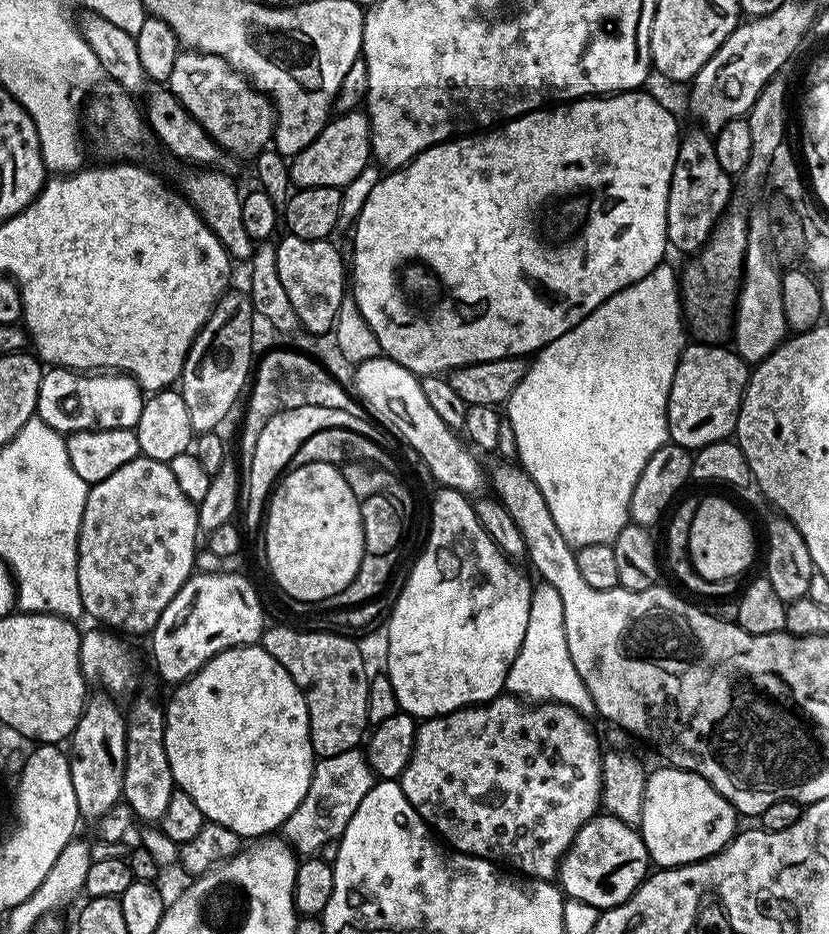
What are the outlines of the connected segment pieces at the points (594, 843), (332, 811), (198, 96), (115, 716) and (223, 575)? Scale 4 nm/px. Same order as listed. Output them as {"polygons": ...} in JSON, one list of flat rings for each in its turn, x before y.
{"polygons":[[[597,814,580,827,574,842,561,858,558,884,567,899,590,902,590,906,603,910,626,902,626,898,630,898,630,894,634,894,634,890,638,890,638,886,644,877,649,875,649,872,648,851,642,842,639,831,633,825,622,822,618,818,607,814]],[[360,748,346,750,346,754,317,759,310,778,310,790,306,790,306,798,298,802,298,810,294,810,290,818,286,818,282,829,283,839,301,857,315,857,319,848,339,841,346,825,350,823,350,818,354,818,354,810,358,810,362,798,370,794,373,783,373,770,368,765,367,755]],[[182,50,174,62,174,71,166,86,186,106,186,110,206,130,206,134,229,157,255,158,273,143,276,130,276,108,264,93,235,72,220,56]],[[100,690,84,702,82,718,70,737,70,774,74,782,74,798,85,821,99,822,113,806,121,803,124,795,124,767,126,766,125,713,109,693]],[[231,570,214,574,196,572,185,582,182,590,174,594,170,606,162,610,162,618,158,618,158,622,152,627,150,639,152,639,152,660,156,663,156,672,169,686,183,684,222,650,257,643,263,637,265,627,264,608,260,605,260,596,246,577,239,576]]]}

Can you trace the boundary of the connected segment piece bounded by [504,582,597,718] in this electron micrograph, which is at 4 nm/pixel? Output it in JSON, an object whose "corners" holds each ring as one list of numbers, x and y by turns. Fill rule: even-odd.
{"corners":[[537,583,530,598,530,622,526,622,526,638,522,650,506,674,505,689,511,695,532,704,565,704,592,718,597,715,590,690,582,682,574,662,570,662,570,646,566,646,566,622,562,614,562,597,554,586]]}

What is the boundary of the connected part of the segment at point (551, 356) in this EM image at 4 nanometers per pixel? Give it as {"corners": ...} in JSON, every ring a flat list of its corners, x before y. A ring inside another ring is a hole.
{"corners":[[671,263,659,264,646,278,626,286,626,290,618,290,602,306,598,306,578,326,574,326,562,338,554,338,554,342,547,344,535,353,534,359,529,363,526,374,518,386,514,386,514,394,506,405,506,422,514,426,514,442,518,442,516,460,530,478,542,490,542,498,546,498,546,506,550,506,550,514,554,518,554,526,562,530,562,538,571,544,573,549,595,544,611,544,618,538,618,534,630,522,630,498,634,494,634,486,638,486,638,478,642,478,642,470,646,470,646,462,654,458,654,454,662,445,669,443,668,434,668,399,670,386,674,382,674,370,678,370,680,356,684,353,686,339,686,321,684,309,680,298,680,278,677,269,672,269]]}

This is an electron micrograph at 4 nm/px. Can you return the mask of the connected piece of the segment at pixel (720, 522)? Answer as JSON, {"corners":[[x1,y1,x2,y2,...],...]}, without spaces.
{"corners":[[708,496,696,505,694,522,690,523,689,560,694,570,706,580,736,580,756,556,756,536,752,524,720,496]]}

